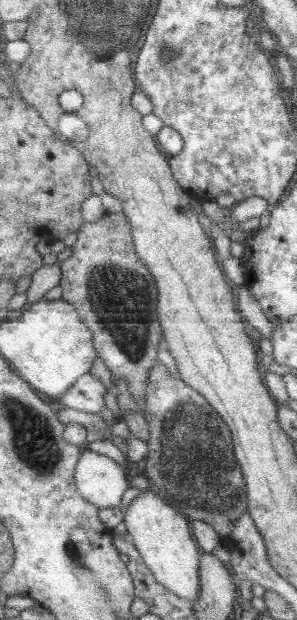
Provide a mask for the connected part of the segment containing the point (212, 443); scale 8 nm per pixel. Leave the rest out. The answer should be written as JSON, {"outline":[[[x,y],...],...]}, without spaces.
{"outline":[[[158,360],[150,367],[143,417],[149,433],[145,472],[155,493],[189,521],[207,523],[221,539],[229,536],[234,521],[246,513],[247,502],[226,423],[200,393],[175,379]]]}

